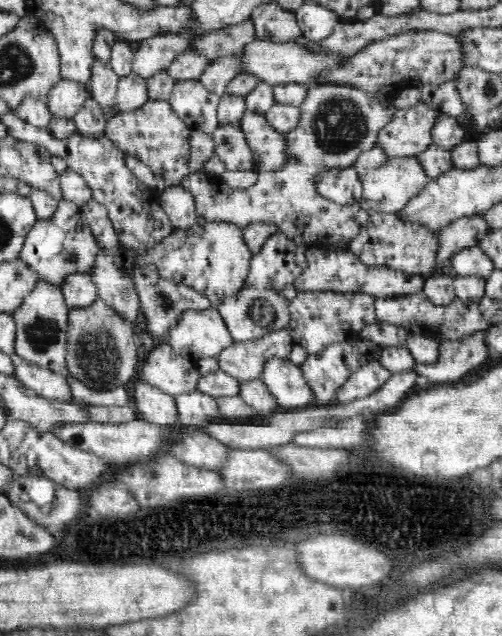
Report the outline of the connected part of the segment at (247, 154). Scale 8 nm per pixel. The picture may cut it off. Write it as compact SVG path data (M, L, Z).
M240 125L219 126L212 137L215 155L227 172L256 171L254 154Z

